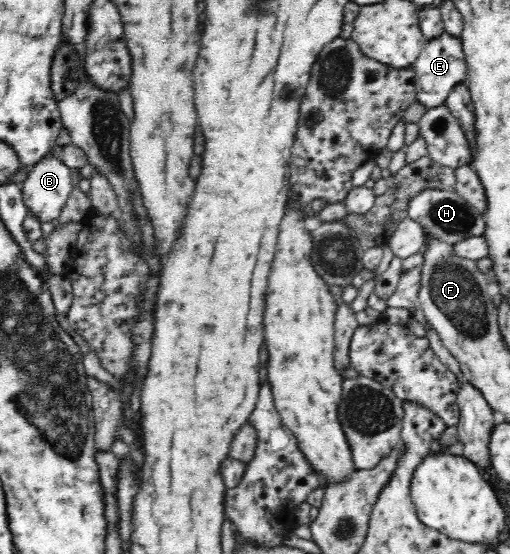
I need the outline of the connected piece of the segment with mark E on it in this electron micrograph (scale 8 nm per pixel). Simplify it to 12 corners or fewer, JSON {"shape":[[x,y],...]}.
{"shape":[[461,38],[430,39],[411,68],[417,102],[445,105],[468,68]]}

